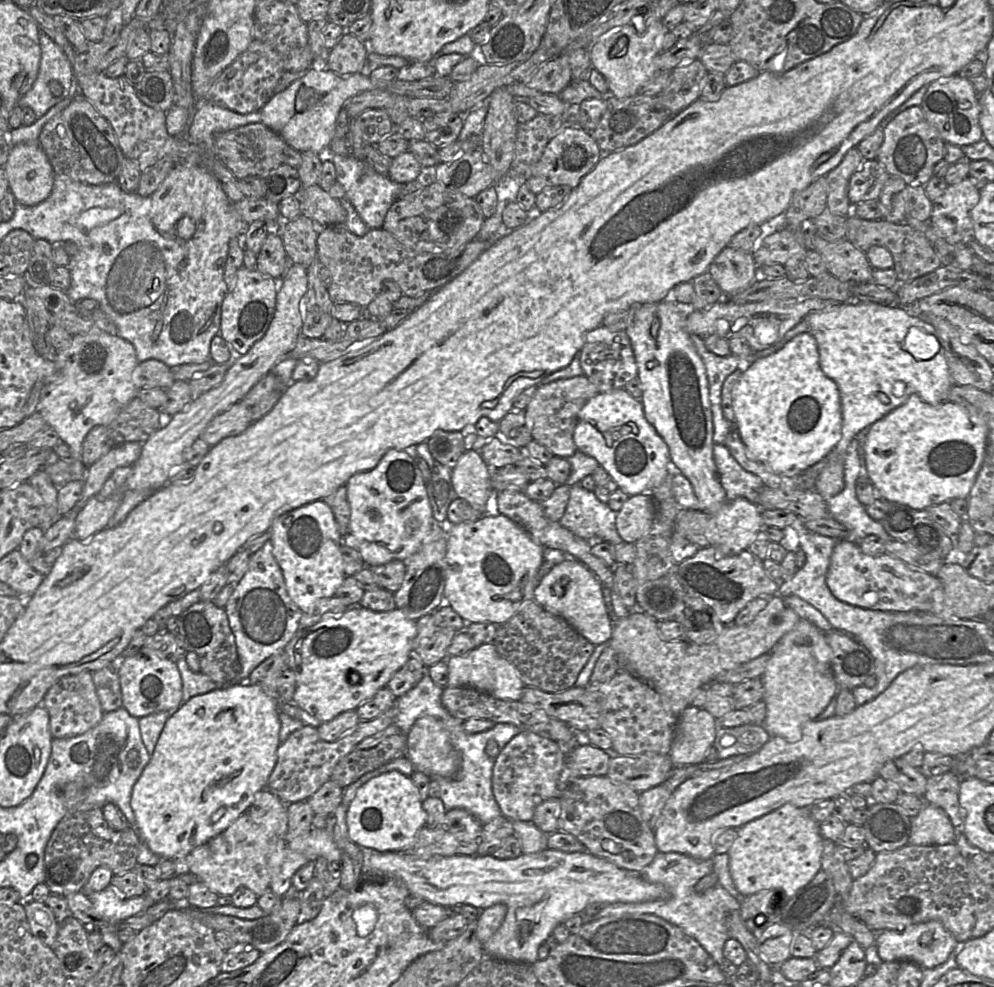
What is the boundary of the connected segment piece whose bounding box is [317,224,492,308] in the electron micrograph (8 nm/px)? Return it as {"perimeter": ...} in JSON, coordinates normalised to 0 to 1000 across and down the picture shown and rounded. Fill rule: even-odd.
{"perimeter":[[[346,227],[320,231],[319,237],[319,261],[333,278],[333,287],[329,291],[335,307],[353,307],[363,312],[370,308],[382,297],[386,284],[396,285],[404,297],[413,302],[420,302],[429,295],[441,294],[470,273],[495,246],[476,242],[461,252],[450,253],[444,256],[422,256],[406,250],[390,234],[372,232],[366,239],[358,239],[353,236]]]}

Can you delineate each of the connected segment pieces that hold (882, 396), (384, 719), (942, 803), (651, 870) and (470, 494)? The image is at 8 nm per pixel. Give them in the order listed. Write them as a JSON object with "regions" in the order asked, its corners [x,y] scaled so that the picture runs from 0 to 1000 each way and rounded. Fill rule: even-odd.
{"regions":[[[[852,305],[838,308],[826,315],[816,316],[808,322],[814,330],[814,336],[821,344],[826,375],[843,391],[847,413],[845,447],[831,462],[831,471],[820,486],[820,496],[829,507],[848,496],[852,453],[875,431],[909,409],[918,399],[925,400],[929,406],[937,410],[952,406],[952,399],[959,390],[959,386],[948,344],[936,327],[916,319],[914,312],[880,306]]],[[[398,714],[380,726],[363,730],[360,736],[336,752],[324,750],[316,736],[308,735],[296,741],[279,760],[279,773],[271,786],[268,799],[278,805],[286,815],[309,811],[332,787],[342,772],[367,748],[377,745],[395,734],[398,724]]],[[[956,781],[933,788],[928,807],[932,815],[947,819],[962,841],[967,841],[972,828],[972,822],[965,815],[966,790]]],[[[662,862],[657,872],[642,886],[654,895],[667,897],[672,904],[672,909],[643,915],[610,916],[597,928],[597,932],[628,925],[660,927],[682,938],[689,946],[698,950],[725,980],[728,974],[728,957],[733,950],[731,928],[736,923],[744,922],[745,915],[723,896],[707,905],[699,903],[699,897],[716,882],[716,869],[704,871],[682,863],[665,864]]],[[[469,456],[464,461],[459,472],[455,475],[454,486],[461,504],[469,507],[477,516],[488,520],[489,510],[496,497],[496,493],[493,486],[492,473],[481,456]]]]}

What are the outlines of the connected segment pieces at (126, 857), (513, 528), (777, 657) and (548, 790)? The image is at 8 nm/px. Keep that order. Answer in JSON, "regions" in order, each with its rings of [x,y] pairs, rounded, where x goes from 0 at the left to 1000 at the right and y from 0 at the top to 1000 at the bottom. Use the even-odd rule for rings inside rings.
{"regions":[[[[77,815],[69,819],[51,845],[45,859],[45,896],[50,904],[59,908],[67,908],[82,903],[93,883],[100,877],[109,878],[115,887],[133,882],[138,876],[141,849],[138,841],[129,838],[124,842],[114,841],[105,830],[103,819],[94,815]]],[[[486,522],[479,528],[457,531],[450,540],[446,603],[466,628],[505,632],[528,608],[537,607],[546,557],[545,552],[508,522]]],[[[805,626],[803,631],[782,649],[774,664],[771,678],[766,685],[770,699],[768,709],[772,715],[771,726],[766,735],[776,747],[785,746],[794,752],[801,752],[807,747],[807,735],[819,729],[842,704],[843,695],[836,676],[837,658],[828,639],[814,628]]],[[[535,742],[517,746],[502,762],[495,781],[495,802],[504,826],[517,832],[535,832],[537,821],[546,812],[562,807],[561,791],[568,777],[565,756]]]]}

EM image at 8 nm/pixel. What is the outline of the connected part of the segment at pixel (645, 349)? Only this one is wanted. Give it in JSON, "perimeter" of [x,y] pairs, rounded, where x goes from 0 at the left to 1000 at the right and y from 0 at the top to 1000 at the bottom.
{"perimeter":[[[668,303],[663,306],[644,308],[639,311],[637,325],[629,335],[634,342],[642,372],[641,383],[646,395],[645,408],[648,421],[671,450],[676,469],[694,487],[708,518],[716,521],[709,538],[714,553],[721,554],[728,562],[739,562],[752,557],[762,540],[771,533],[766,524],[767,516],[762,511],[748,504],[732,508],[729,495],[724,489],[717,466],[717,431],[712,385],[708,368],[697,351],[695,339],[688,332],[691,316],[692,308],[683,307],[680,304]]]}

